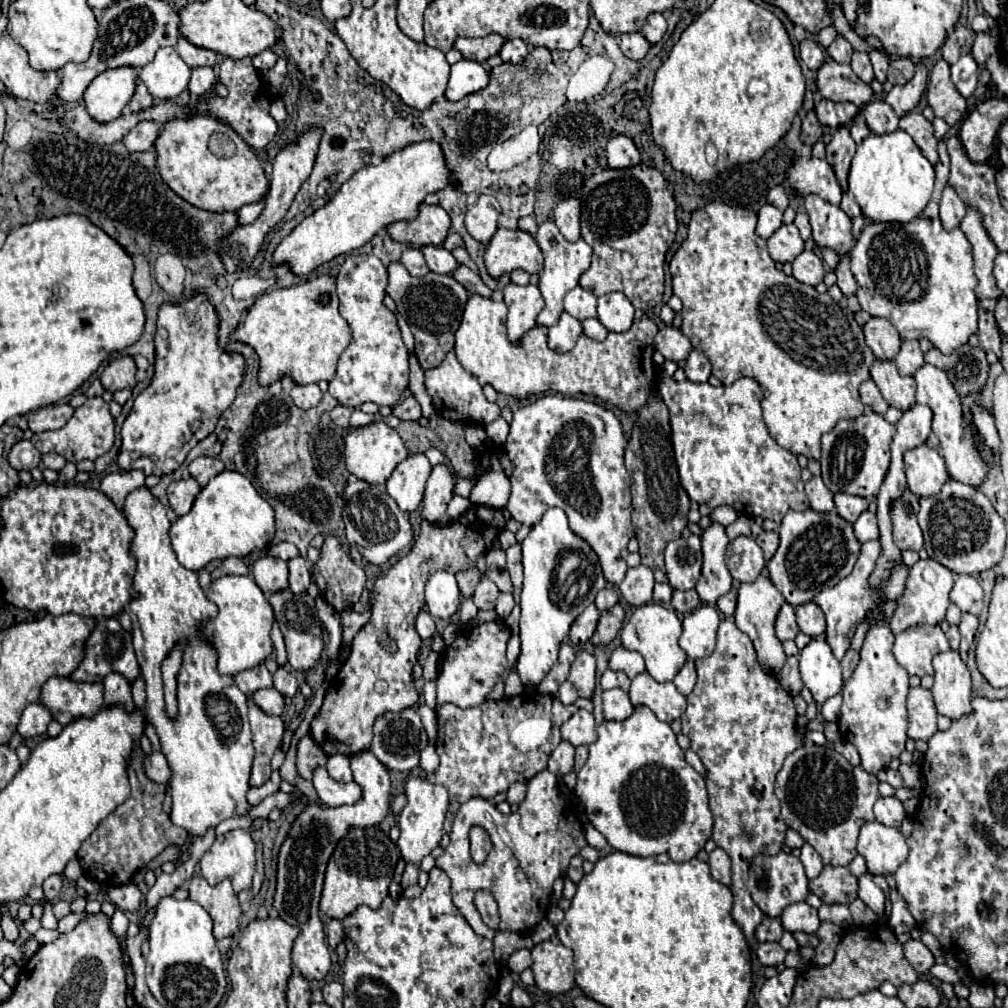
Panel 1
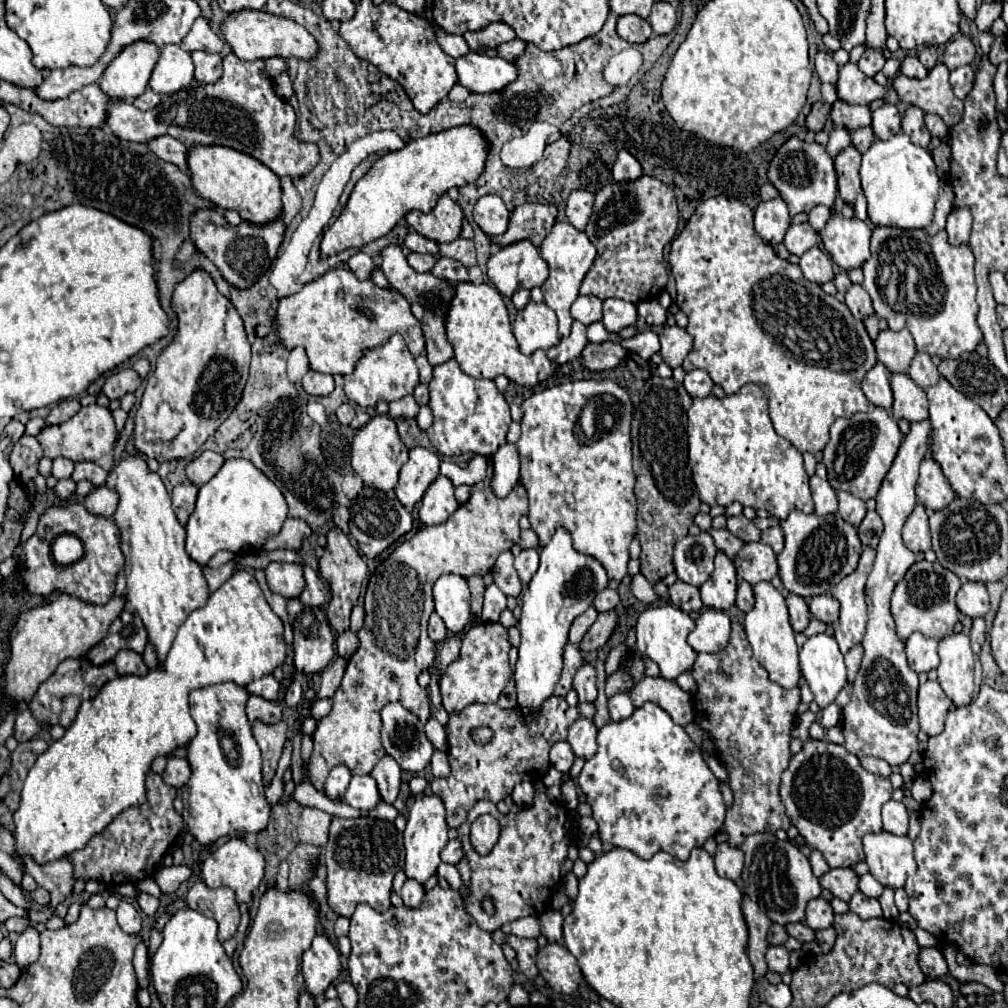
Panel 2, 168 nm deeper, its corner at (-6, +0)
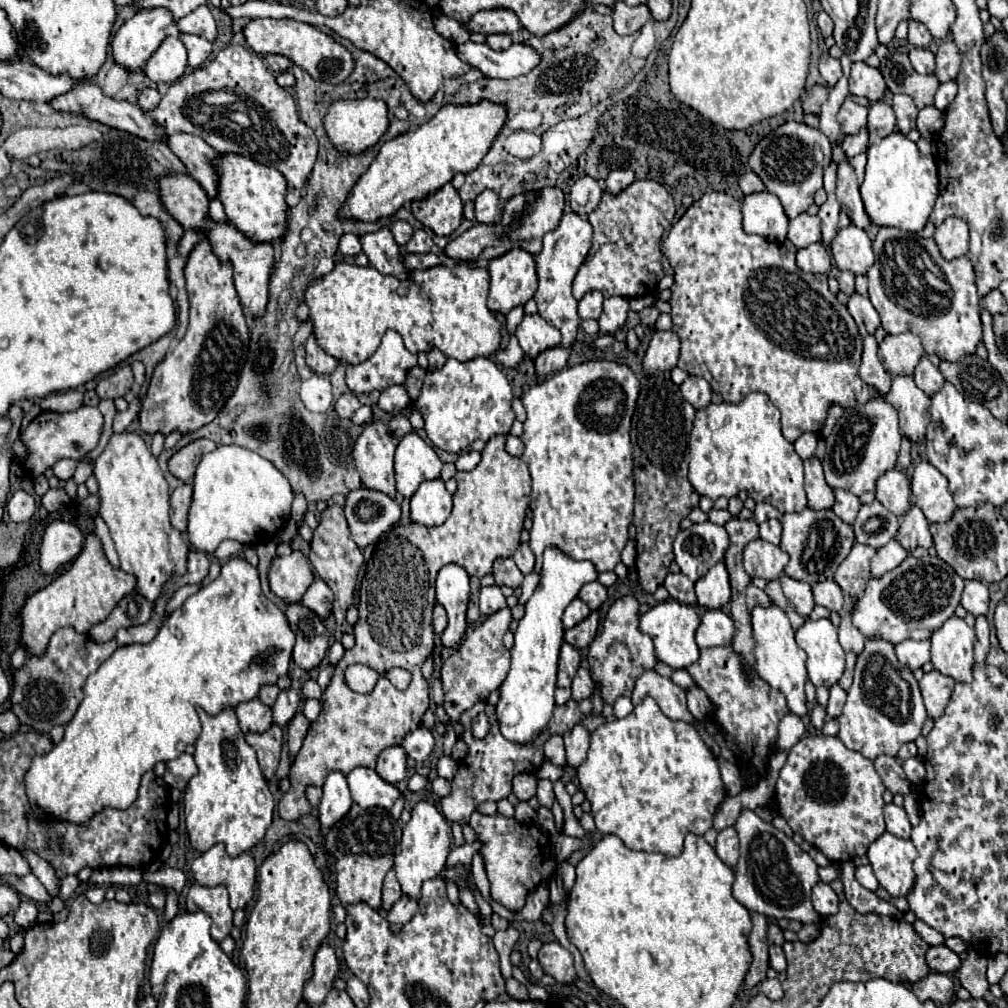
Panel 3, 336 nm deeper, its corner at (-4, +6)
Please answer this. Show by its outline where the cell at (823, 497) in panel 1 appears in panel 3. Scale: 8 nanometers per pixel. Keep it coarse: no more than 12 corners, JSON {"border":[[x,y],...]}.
{"border":[[816,457],[804,461],[808,507],[822,511],[834,505],[822,465]]}

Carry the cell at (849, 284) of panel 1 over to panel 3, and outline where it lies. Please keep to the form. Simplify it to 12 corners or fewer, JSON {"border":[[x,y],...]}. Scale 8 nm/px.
{"border":[[850,295],[848,311],[862,337],[874,335],[880,317],[868,297]]}

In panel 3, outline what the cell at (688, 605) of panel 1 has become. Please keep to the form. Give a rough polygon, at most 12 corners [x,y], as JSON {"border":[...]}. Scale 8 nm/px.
{"border":[[668,573],[664,587],[688,605],[696,605],[694,583],[684,573]]}

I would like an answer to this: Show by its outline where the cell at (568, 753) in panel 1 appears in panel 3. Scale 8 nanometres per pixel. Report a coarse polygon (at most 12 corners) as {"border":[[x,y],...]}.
{"border":[[560,735],[544,743],[544,757],[558,765],[566,765],[564,743]]}

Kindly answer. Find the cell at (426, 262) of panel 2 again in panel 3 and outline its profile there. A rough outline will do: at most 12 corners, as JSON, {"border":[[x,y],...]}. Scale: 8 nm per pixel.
{"border":[[416,229],[406,243],[408,253],[430,253],[434,241]]}

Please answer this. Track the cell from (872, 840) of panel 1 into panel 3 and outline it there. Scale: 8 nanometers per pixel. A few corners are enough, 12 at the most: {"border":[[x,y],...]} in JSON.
{"border":[[884,833],[866,855],[892,897],[914,889],[912,841]]}

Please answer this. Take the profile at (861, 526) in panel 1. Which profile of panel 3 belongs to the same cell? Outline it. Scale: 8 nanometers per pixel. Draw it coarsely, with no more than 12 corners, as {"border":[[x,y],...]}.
{"border":[[880,501],[862,505],[858,543],[884,547],[900,523]]}

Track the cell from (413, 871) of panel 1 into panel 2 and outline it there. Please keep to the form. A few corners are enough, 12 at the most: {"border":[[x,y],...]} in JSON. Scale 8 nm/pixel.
{"border":[[406,879],[400,895],[408,907],[418,907],[424,887]]}

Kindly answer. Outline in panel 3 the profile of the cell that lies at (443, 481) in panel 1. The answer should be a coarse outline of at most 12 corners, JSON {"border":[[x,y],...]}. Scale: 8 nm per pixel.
{"border":[[442,479],[424,481],[410,501],[410,519],[442,525],[452,495]]}

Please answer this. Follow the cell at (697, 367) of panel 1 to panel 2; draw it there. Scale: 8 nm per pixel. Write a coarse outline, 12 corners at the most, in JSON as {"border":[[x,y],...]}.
{"border":[[692,369],[684,377],[690,397],[708,397],[712,379],[704,369]]}

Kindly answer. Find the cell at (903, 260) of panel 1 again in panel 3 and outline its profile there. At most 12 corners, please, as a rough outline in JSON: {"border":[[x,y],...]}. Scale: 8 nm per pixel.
{"border":[[882,227],[868,291],[890,335],[960,361],[982,341],[968,257]]}

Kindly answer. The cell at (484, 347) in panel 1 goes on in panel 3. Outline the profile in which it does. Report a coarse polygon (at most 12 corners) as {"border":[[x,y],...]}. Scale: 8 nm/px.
{"border":[[338,263],[308,287],[320,347],[366,361],[388,329],[410,353],[500,347],[488,269]]}

